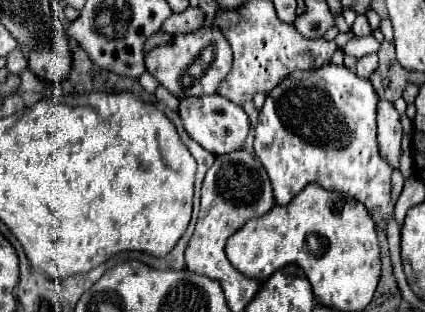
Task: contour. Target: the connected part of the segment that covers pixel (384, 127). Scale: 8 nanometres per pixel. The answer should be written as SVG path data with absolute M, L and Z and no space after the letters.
M379 100L377 104L377 140L381 152L393 168L399 168L399 146L401 146L401 124L399 114L391 102Z

